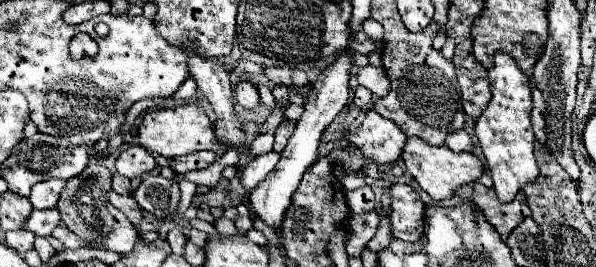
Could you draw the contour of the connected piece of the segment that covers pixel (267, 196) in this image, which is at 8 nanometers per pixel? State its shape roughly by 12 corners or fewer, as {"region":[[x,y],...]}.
{"region":[[353,54],[309,88],[277,166],[249,192],[251,220],[279,232],[319,138],[347,104]]}

